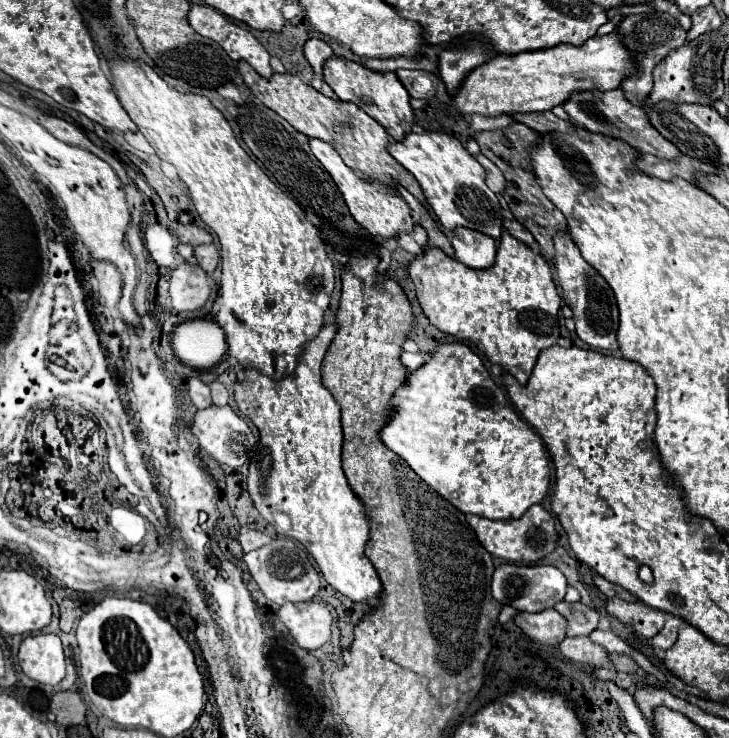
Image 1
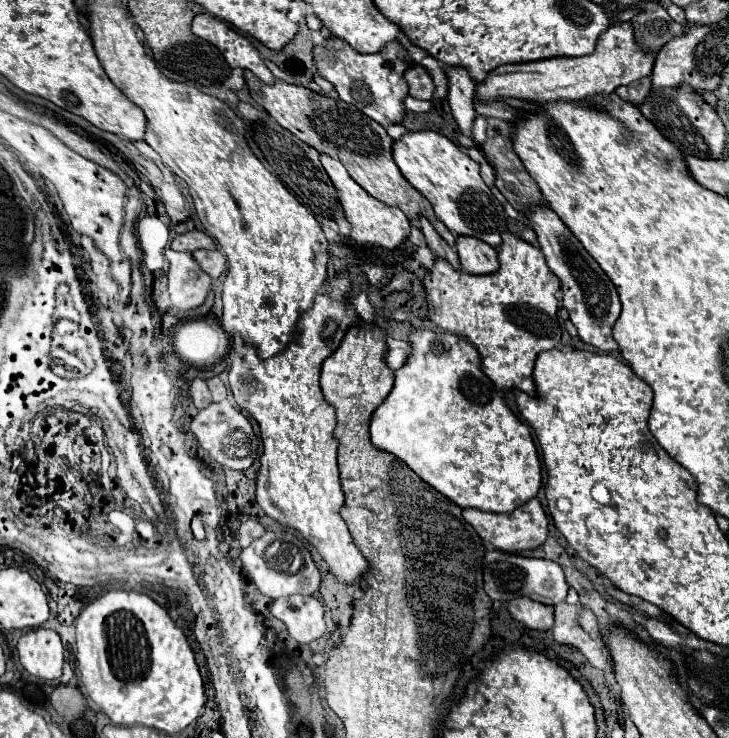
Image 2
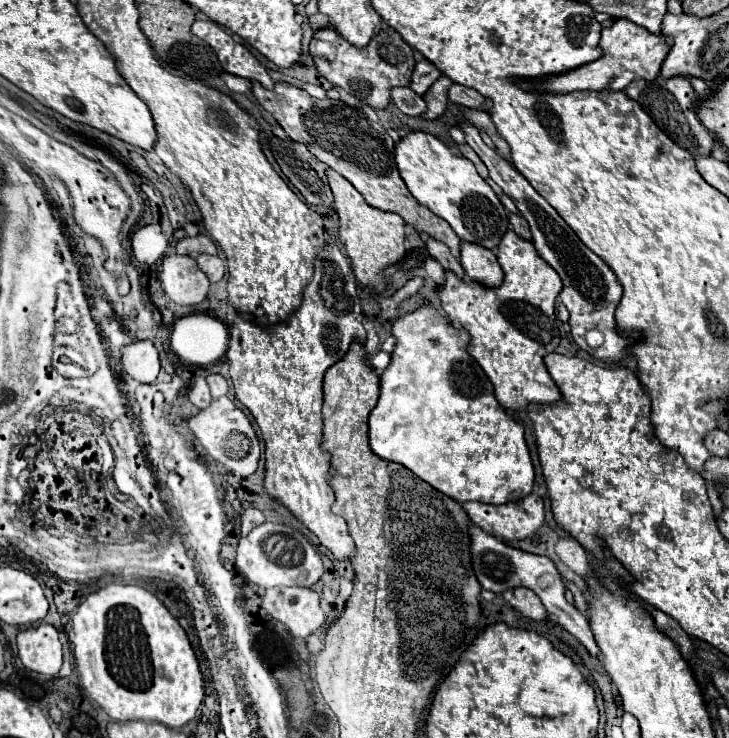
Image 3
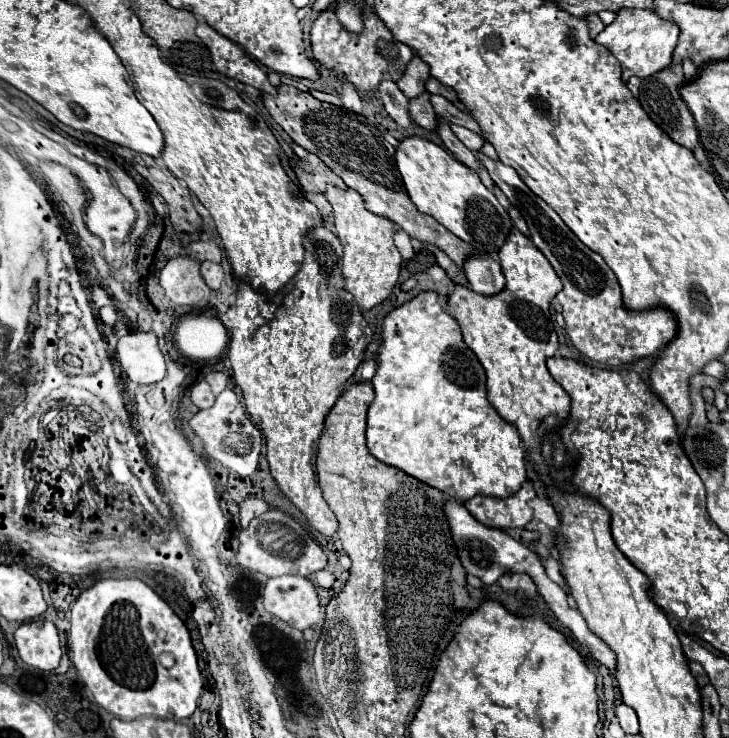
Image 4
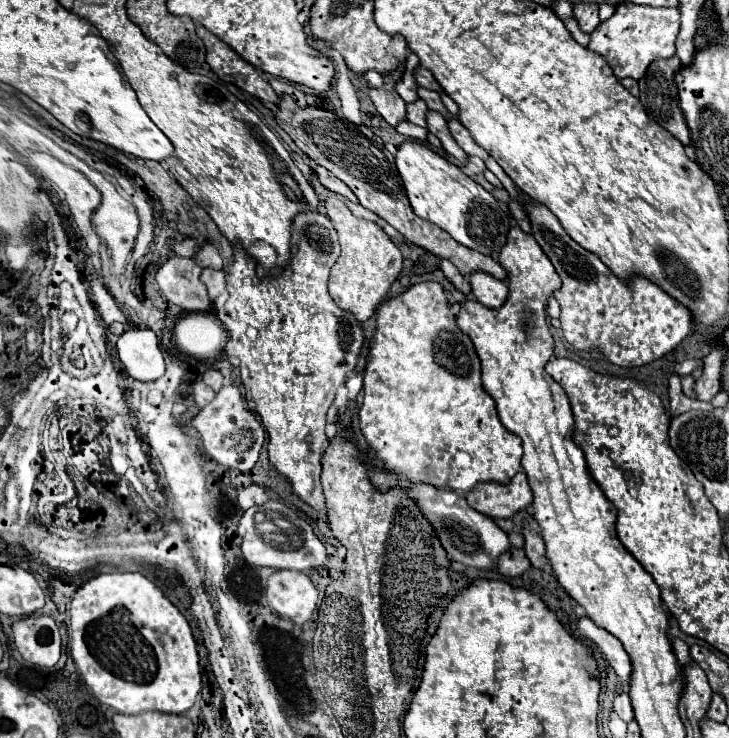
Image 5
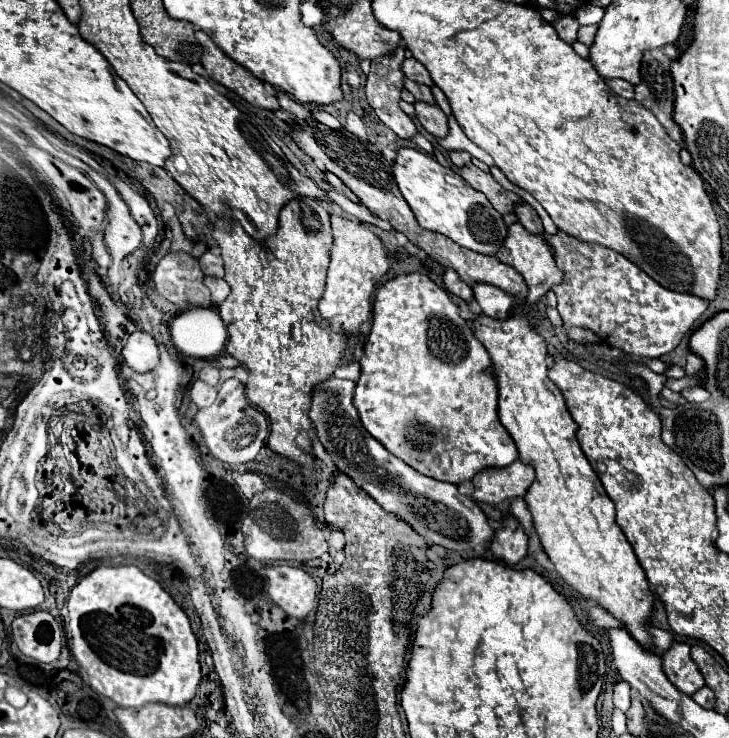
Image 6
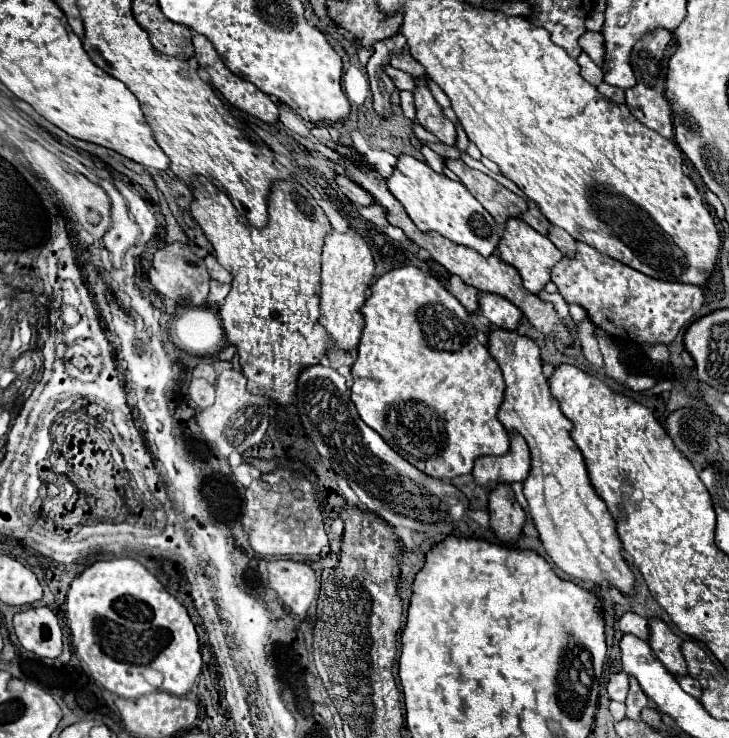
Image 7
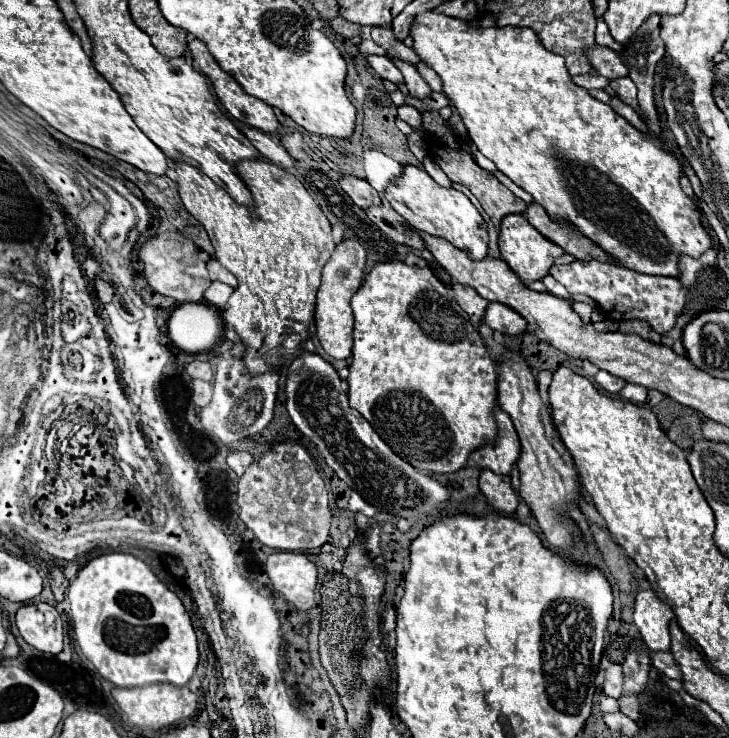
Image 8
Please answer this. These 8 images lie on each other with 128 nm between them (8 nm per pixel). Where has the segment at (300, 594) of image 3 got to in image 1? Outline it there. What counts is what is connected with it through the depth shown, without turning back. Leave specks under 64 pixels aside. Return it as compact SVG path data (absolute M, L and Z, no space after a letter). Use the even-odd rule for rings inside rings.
M298 602L284 604L278 612L298 646L316 650L330 640L332 614L322 602Z

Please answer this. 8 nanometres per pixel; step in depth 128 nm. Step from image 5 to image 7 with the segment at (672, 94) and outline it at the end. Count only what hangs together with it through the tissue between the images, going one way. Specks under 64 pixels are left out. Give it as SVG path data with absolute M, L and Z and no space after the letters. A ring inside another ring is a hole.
M658 30L654 32L654 36L644 36L636 42L634 50L632 50L632 68L636 74L638 84L630 90L626 90L626 104L630 108L630 112L648 128L656 130L658 134L662 134L664 138L672 138L674 136L674 128L672 128L672 110L670 110L670 102L666 100L666 76L662 74L662 58L664 58L664 50L670 44L672 34L666 30Z

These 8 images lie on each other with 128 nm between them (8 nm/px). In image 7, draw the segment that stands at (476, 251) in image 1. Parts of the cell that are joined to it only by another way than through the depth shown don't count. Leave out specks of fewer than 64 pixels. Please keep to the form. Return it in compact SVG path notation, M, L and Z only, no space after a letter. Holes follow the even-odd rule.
M480 292L478 298L480 310L482 314L498 328L506 328L506 330L516 330L518 320L522 318L522 312L508 300L504 300L502 296L490 294L490 292Z

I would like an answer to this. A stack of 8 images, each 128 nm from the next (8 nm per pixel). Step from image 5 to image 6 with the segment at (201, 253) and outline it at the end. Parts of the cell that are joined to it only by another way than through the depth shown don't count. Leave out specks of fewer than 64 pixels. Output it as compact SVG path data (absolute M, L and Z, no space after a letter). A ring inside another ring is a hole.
M210 250L200 256L200 266L202 266L202 272L204 272L206 276L218 276L218 278L224 276L222 258L216 256L216 254L212 254Z

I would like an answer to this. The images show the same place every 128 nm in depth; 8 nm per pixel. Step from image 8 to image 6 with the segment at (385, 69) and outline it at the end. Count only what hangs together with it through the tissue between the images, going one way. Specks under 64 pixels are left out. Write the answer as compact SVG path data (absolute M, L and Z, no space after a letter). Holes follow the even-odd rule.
M404 80L404 88L406 90L410 90L414 96L416 96L416 100L418 102L426 102L426 104L434 104L434 96L432 96L432 92L430 92L430 88L428 86L424 86L424 84L418 84L418 82L412 82L412 80Z

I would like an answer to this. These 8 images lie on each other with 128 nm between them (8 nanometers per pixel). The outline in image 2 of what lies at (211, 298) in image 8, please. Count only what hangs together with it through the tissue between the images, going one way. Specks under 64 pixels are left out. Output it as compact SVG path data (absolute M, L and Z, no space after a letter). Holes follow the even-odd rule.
M196 250L192 252L192 256L210 278L218 278L222 274L226 258L220 250Z

